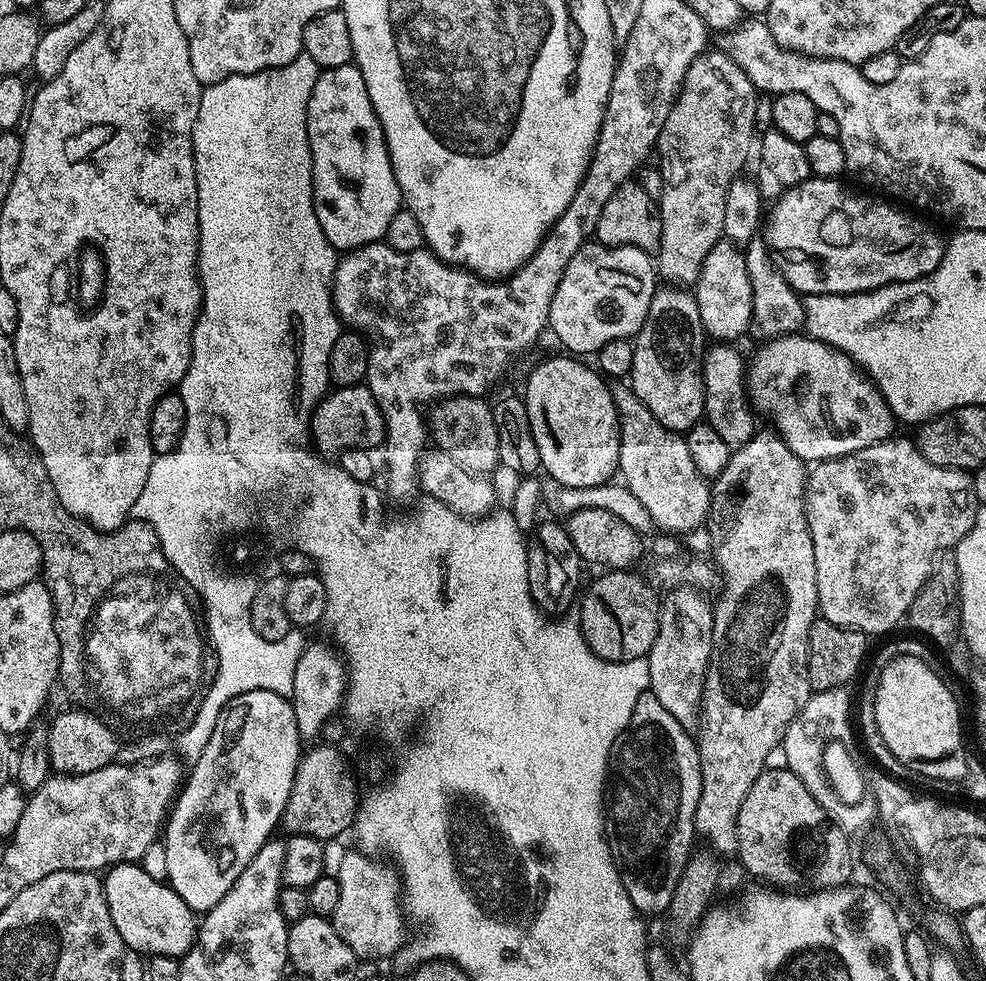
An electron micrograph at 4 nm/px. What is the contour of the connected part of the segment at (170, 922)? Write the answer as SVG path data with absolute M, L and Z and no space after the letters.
M121 862L107 869L103 877L106 906L110 906L110 918L114 918L114 926L118 926L118 934L122 934L125 949L132 949L148 956L175 956L182 958L196 941L197 917L191 908L182 902L182 898L163 879L155 880L146 869L140 868L136 862Z

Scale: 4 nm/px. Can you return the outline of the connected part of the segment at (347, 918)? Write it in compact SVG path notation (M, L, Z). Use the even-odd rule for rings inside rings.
M359 850L345 851L342 867L338 869L338 906L334 906L331 914L334 930L338 930L338 938L354 950L361 961L380 960L383 956L392 956L401 951L405 941L402 906L398 901L398 880L376 864L373 857L364 855Z

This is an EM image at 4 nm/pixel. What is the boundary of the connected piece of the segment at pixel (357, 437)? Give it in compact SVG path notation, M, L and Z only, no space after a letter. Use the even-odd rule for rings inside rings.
M367 383L351 384L329 391L324 399L315 405L310 436L315 447L324 454L332 454L344 448L379 449L385 437L384 419L380 404L368 389Z

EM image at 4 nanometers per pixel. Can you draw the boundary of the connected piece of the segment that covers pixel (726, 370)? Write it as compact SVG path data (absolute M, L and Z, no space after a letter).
M713 343L704 353L704 420L714 426L714 431L728 448L735 450L746 446L746 442L756 436L758 425L755 419L746 395L746 360L731 343Z

